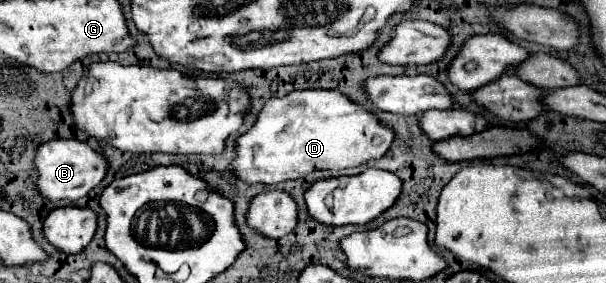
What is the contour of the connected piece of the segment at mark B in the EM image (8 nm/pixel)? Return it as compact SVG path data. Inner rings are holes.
M51 139L35 151L35 187L39 195L47 201L77 201L85 197L93 187L101 183L107 171L107 161L103 155L95 153L89 145L77 139Z

